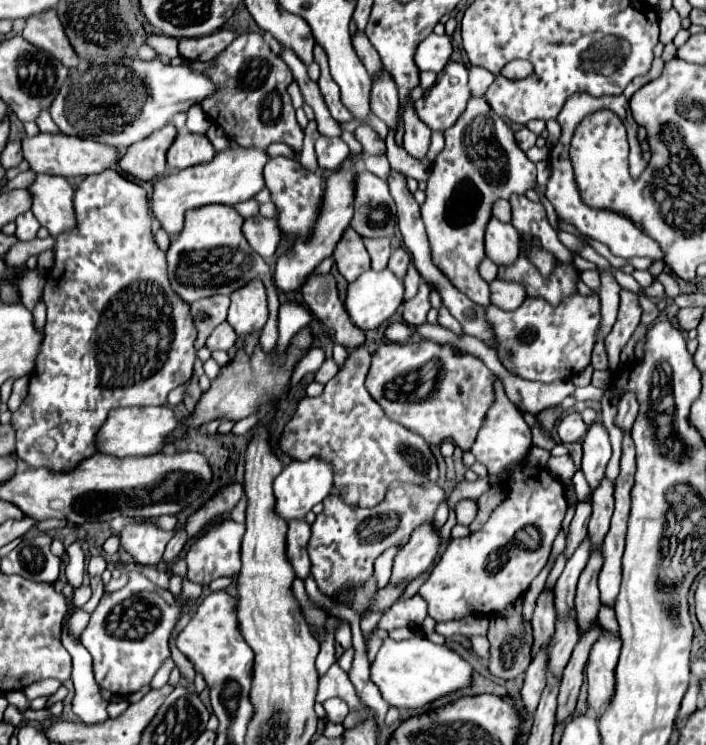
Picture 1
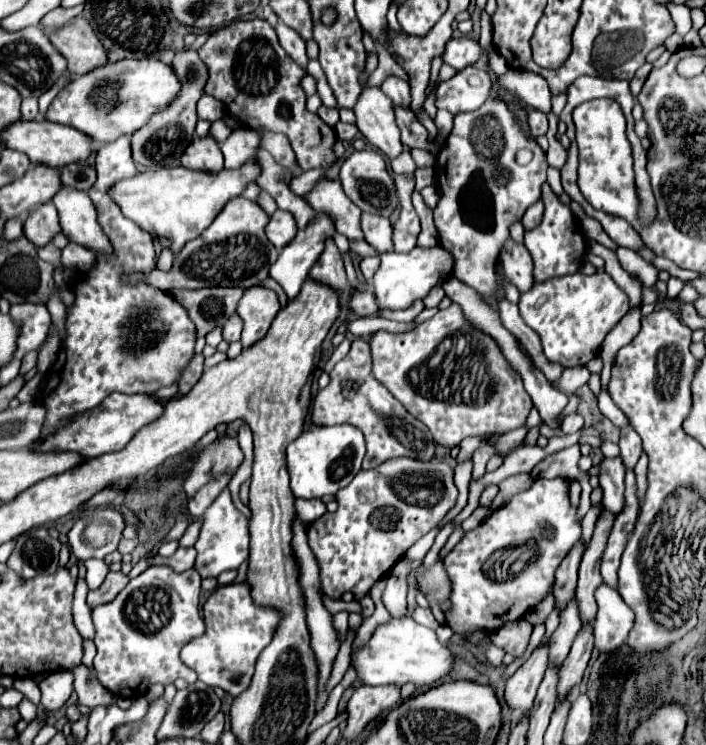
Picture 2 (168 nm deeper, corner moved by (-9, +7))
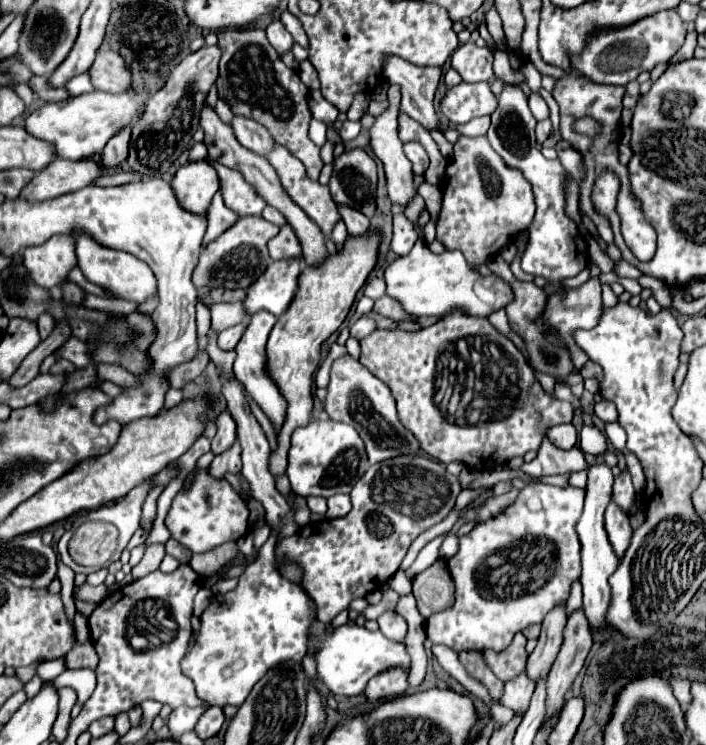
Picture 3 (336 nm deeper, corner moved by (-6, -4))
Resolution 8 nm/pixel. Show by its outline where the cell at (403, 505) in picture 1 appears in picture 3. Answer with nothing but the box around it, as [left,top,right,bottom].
[277,456,461,622]

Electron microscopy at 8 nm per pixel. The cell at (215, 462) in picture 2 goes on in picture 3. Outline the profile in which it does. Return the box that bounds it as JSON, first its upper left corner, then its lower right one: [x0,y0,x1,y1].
[211,412,235,456]

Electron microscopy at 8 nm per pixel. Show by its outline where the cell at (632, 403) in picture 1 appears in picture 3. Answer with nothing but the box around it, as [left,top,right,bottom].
[613,470,635,510]

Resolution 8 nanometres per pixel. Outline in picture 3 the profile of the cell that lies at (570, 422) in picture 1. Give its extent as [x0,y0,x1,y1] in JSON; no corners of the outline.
[547,424,577,448]

